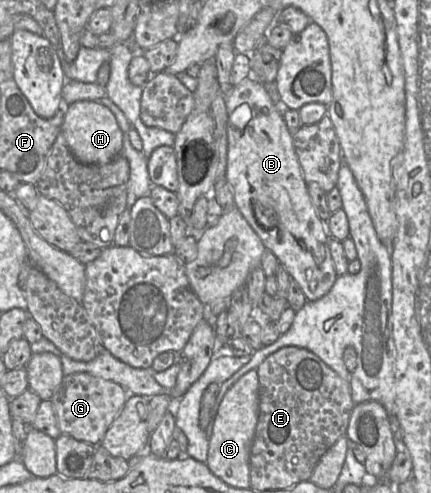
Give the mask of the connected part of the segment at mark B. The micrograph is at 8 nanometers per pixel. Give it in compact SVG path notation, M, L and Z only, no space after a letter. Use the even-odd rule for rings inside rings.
M246 77L244 78L238 85L234 86L231 92L227 95L226 100L226 109L228 113L228 121L227 121L227 139L228 139L228 151L227 151L227 168L226 168L226 179L233 187L234 193L234 202L235 206L239 209L243 217L249 223L249 225L253 228L256 234L261 239L262 243L264 244L266 250L272 252L282 264L291 278L295 280L299 286L301 287L307 301L316 301L326 295L332 286L334 285L338 275L335 271L335 265L331 256L330 247L329 247L329 239L331 236L327 232L325 223L323 222L312 204L311 197L309 195L308 186L304 179L302 169L300 163L298 161L298 156L295 152L293 141L292 141L292 134L287 127L287 124L283 117L283 112L281 112L277 106L273 103L269 93L267 92L263 83L258 81L254 77ZM242 104L248 104L251 108L252 117L251 120L245 126L238 126L234 122L233 112ZM272 212L272 215L275 217L275 224L271 225L265 222L266 218L269 217Z

